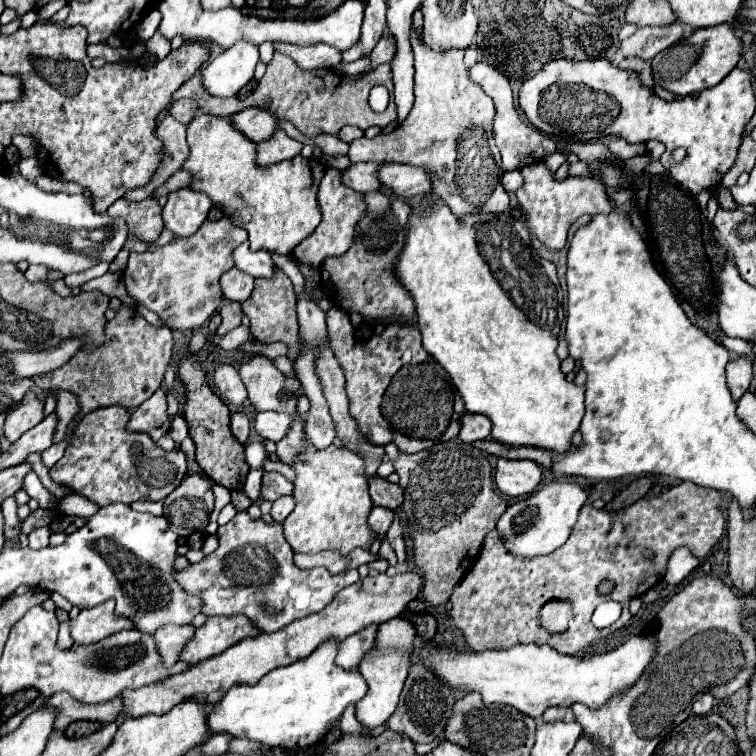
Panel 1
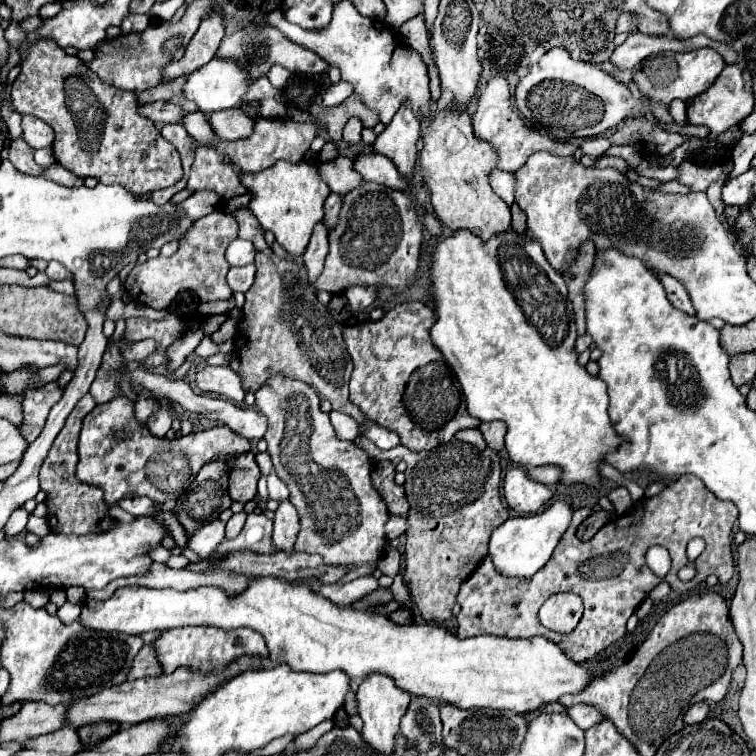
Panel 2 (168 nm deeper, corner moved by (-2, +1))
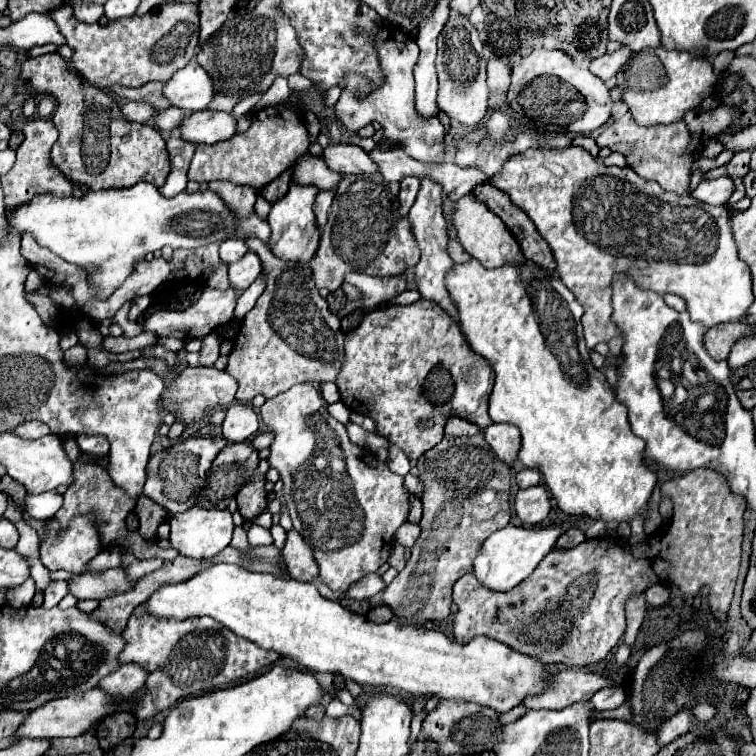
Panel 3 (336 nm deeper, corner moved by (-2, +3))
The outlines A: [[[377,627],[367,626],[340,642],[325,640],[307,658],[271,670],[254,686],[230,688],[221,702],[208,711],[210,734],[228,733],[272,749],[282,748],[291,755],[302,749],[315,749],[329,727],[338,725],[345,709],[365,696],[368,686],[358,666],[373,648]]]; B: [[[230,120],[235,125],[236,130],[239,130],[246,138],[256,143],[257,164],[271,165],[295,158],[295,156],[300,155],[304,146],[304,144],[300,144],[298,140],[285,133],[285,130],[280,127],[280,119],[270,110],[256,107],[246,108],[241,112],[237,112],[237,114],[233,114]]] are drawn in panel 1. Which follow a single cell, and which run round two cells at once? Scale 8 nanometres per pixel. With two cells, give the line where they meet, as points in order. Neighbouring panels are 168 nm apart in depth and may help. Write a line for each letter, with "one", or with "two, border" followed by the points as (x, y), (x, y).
A: two, border (339, 642), (334, 661), (345, 668), (357, 668)
B: two, border (279, 126), (271, 137), (256, 144)

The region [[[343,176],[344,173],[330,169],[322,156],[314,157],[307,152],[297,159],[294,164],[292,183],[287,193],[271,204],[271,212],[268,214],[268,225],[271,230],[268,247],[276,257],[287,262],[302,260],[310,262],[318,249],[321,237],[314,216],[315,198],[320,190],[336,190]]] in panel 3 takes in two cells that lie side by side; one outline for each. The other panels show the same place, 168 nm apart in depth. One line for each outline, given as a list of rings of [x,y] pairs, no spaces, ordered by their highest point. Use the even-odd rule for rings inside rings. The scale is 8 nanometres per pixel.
[[[302,155],[294,164],[292,181],[315,185],[319,190],[336,190],[344,173],[330,169],[322,156]]]
[[[292,181],[284,197],[280,197],[271,204],[268,214],[268,225],[271,230],[271,240],[268,247],[280,259],[289,261],[310,262],[314,257],[320,243],[321,232],[316,225],[314,216],[314,203],[319,189],[315,185],[300,184]]]

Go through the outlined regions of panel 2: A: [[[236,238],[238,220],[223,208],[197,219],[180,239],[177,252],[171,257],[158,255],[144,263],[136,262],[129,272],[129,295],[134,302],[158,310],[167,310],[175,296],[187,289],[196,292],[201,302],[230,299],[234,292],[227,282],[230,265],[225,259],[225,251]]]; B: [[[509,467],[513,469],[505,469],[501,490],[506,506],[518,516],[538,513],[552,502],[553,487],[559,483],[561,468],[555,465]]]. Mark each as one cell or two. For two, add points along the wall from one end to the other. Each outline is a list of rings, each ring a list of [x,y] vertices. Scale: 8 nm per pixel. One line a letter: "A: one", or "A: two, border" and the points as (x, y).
A: one
B: two, border (525, 468), (525, 473), (532, 480), (537, 480), (552, 487)

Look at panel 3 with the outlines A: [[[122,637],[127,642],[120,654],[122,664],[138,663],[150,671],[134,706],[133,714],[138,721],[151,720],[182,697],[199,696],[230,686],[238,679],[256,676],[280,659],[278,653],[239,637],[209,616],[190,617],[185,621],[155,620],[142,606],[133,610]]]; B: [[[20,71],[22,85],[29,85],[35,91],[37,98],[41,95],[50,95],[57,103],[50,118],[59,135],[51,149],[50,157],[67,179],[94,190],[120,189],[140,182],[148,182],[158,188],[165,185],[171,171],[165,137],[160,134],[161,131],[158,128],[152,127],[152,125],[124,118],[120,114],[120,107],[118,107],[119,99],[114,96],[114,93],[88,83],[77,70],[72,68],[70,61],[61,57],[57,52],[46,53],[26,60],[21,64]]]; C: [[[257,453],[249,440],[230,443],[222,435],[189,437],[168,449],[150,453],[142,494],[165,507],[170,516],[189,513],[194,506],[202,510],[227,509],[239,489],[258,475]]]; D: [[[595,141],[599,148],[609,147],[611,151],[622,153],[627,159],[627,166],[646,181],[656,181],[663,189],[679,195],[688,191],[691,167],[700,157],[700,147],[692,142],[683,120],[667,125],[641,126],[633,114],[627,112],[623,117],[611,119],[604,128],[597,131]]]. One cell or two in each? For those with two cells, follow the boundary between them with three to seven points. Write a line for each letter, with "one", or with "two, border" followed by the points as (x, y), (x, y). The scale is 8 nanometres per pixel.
A: one
B: one
C: two, border (230, 443), (214, 457), (206, 471), (203, 485), (194, 496), (196, 505)
D: one

